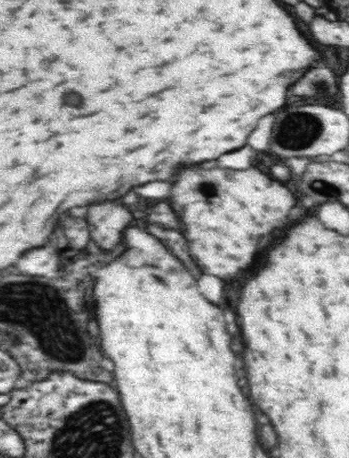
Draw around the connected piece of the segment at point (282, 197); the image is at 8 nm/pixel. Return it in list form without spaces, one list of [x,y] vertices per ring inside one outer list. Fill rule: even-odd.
[[[187,168],[171,192],[171,202],[183,218],[183,234],[189,240],[197,266],[221,280],[255,266],[255,260],[265,252],[261,250],[263,242],[275,240],[281,230],[289,228],[289,212],[297,206],[297,198],[287,186],[257,168],[239,172],[227,168]]]

